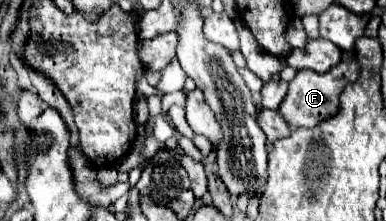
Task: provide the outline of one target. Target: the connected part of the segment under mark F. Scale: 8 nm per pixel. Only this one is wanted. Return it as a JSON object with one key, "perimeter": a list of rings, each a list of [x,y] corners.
{"perimeter":[[[350,56],[346,60],[342,60],[338,66],[330,68],[326,74],[318,74],[314,70],[300,70],[296,74],[296,78],[290,82],[290,90],[288,96],[284,98],[282,106],[280,106],[280,114],[284,116],[284,120],[292,126],[292,128],[314,128],[318,122],[324,122],[328,118],[332,118],[338,110],[340,110],[340,92],[344,90],[344,86],[350,82],[350,72],[354,74],[356,70],[350,68],[358,68],[356,66],[356,56]]]}

